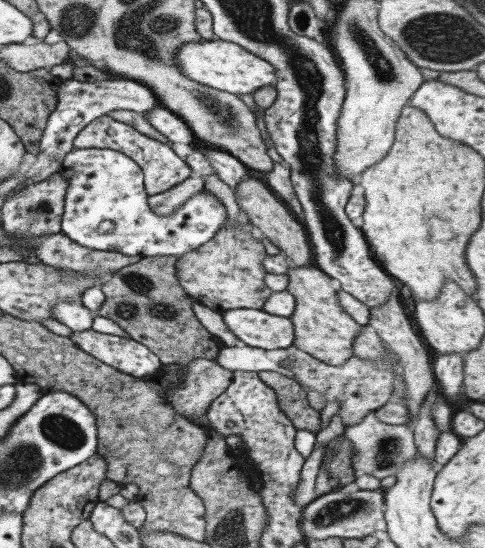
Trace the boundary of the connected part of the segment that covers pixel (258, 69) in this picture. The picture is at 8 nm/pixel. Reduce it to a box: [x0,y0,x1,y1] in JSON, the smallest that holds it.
[175,38,277,96]

